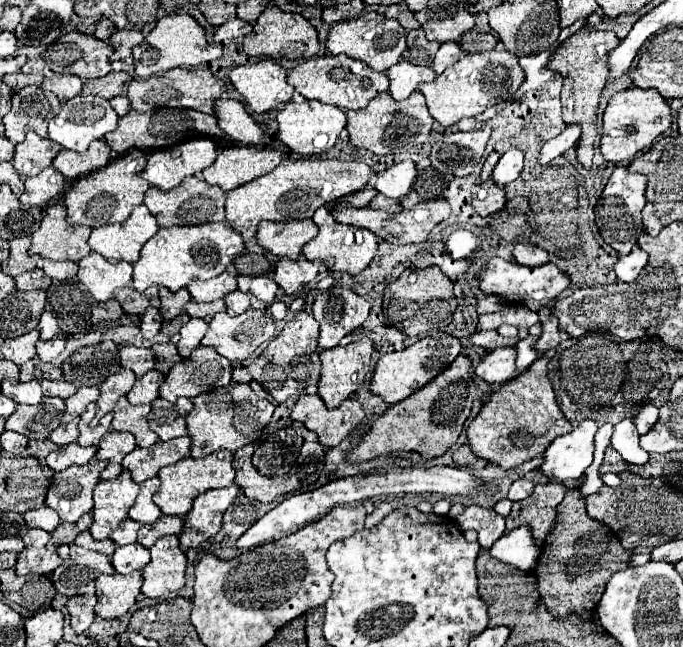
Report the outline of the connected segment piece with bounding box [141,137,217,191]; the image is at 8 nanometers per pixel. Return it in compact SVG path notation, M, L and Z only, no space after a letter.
M197 137L167 149L157 149L147 161L147 169L141 173L149 185L163 191L177 187L187 175L201 173L215 163L217 151L211 137Z

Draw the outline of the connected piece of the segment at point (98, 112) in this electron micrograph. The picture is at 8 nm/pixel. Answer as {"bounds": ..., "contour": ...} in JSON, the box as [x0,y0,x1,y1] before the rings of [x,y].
{"bounds":[49,95,117,151],"contour":[[[77,95],[71,101],[65,101],[59,115],[55,115],[49,121],[49,139],[59,143],[65,149],[71,151],[87,151],[89,143],[95,139],[103,139],[107,133],[111,133],[117,127],[117,113],[109,105],[107,99],[99,95]]]}

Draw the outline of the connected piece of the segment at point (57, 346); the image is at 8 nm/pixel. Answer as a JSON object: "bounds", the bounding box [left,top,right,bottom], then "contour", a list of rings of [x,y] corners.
{"bounds":[35,337,65,363],"contour":[[[59,337],[49,339],[49,341],[39,341],[39,343],[35,345],[37,357],[44,363],[48,363],[46,361],[53,361],[53,359],[63,351],[63,347],[65,347],[65,339],[59,339]]]}

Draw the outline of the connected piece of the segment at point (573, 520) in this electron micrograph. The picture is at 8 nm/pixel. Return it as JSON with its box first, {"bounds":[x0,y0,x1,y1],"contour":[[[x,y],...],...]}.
{"bounds":[533,489,631,617],"contour":[[[569,489],[565,499],[557,507],[557,523],[541,547],[539,565],[533,575],[537,579],[539,603],[547,607],[553,617],[567,617],[595,609],[599,603],[607,581],[613,573],[623,571],[631,559],[631,551],[625,551],[619,539],[609,531],[609,527],[599,521],[589,519],[585,513],[585,499],[577,489]]]}

